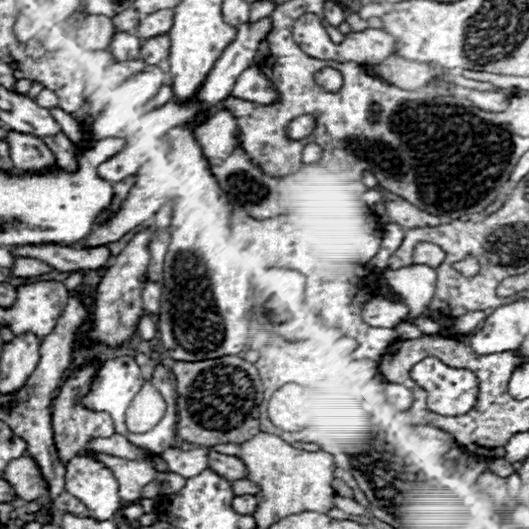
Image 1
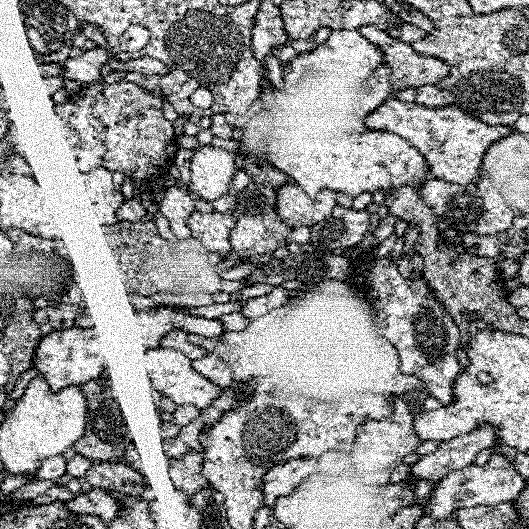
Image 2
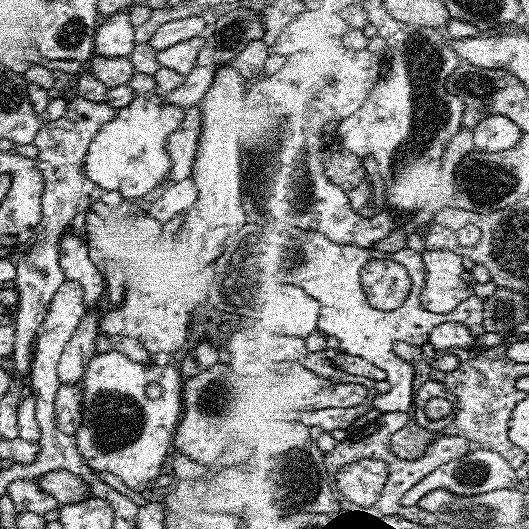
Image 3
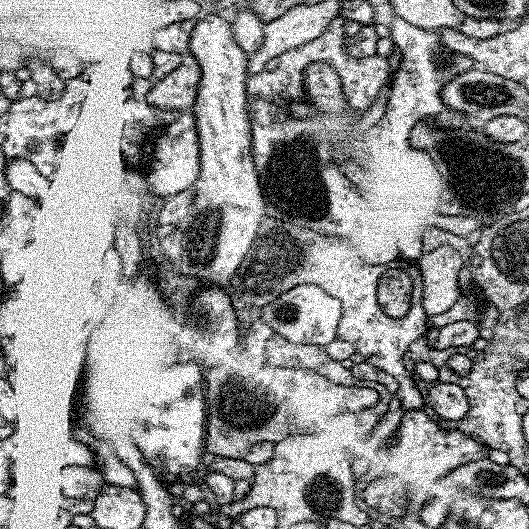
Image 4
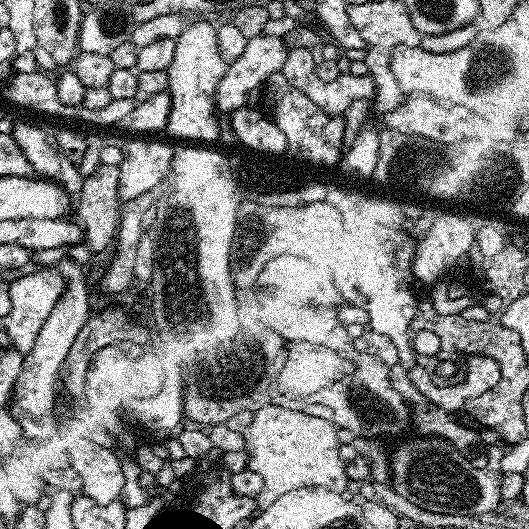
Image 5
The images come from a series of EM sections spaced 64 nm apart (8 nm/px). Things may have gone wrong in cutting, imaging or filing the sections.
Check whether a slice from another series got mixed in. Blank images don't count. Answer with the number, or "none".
2

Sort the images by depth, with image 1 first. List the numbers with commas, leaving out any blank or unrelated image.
1, 5, 4, 3

